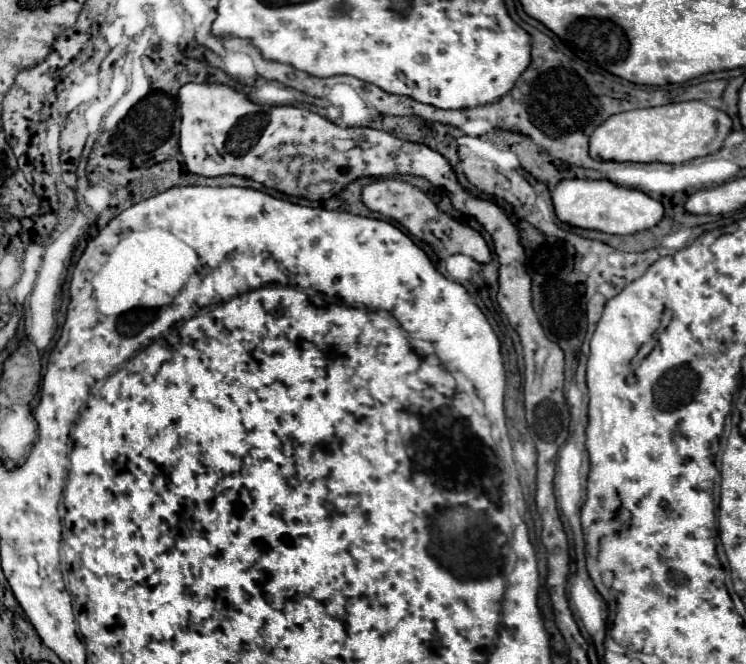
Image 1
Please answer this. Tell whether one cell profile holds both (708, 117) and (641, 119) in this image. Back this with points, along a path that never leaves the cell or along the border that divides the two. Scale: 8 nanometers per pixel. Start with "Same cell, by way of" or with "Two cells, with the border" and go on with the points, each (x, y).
Same cell, by way of (705, 121)

